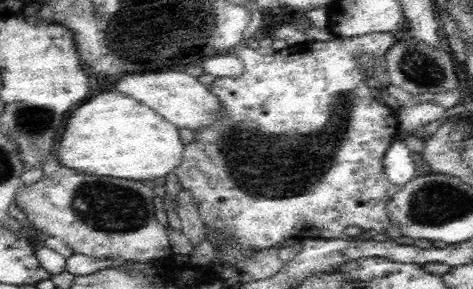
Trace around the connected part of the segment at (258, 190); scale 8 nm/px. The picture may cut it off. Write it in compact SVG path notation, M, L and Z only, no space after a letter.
M373 33L350 39L342 39L338 36L334 41L305 41L287 47L283 46L283 49L276 50L275 53L268 55L259 54L257 50L250 48L246 42L240 42L232 48L230 50L231 55L241 60L243 69L236 76L215 77L212 84L207 86L207 89L218 101L217 115L209 125L202 125L193 130L194 140L183 146L181 161L173 170L177 174L181 186L194 193L194 201L198 203L201 219L206 222L206 225L214 227L214 229L232 229L239 244L251 250L272 248L276 244L280 244L280 240L284 240L284 237L287 236L294 236L298 240L339 238L346 241L350 238L350 234L356 232L357 236L362 236L364 240L370 240L374 234L380 234L384 228L391 226L388 224L387 216L385 216L385 204L401 189L401 186L392 183L388 175L384 173L383 160L398 132L397 112L378 103L372 97L361 70L353 61L353 54L358 51L378 53L380 55L380 66L376 70L376 79L386 85L385 54L396 41L397 39L392 33Z

